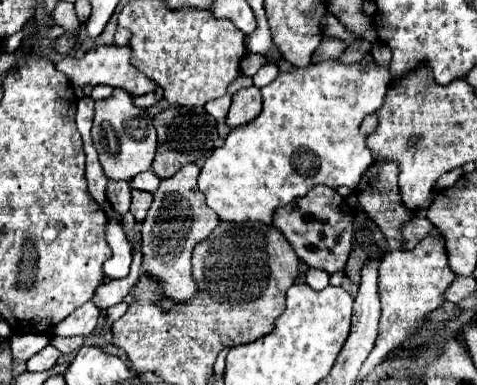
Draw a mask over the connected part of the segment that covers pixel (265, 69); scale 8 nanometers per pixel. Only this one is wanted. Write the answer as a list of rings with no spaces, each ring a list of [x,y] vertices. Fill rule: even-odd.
[[[273,63],[263,65],[263,67],[255,73],[255,87],[265,87],[265,85],[269,85],[269,83],[277,77],[277,73],[279,73],[277,65],[273,65]]]

